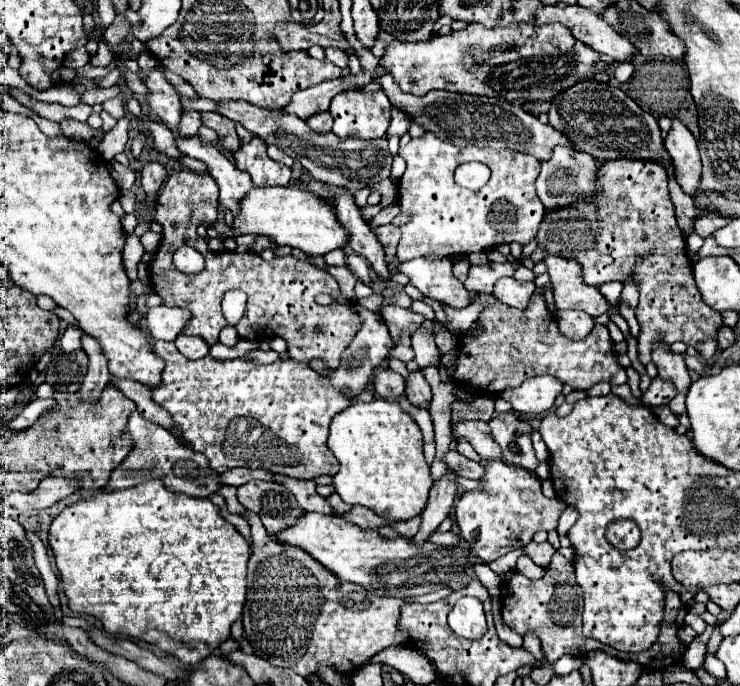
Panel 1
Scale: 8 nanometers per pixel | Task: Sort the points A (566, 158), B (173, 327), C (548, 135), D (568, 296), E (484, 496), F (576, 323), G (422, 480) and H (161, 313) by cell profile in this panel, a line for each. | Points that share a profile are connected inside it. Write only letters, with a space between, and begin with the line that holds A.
A
B H
C
D
E
F
G

